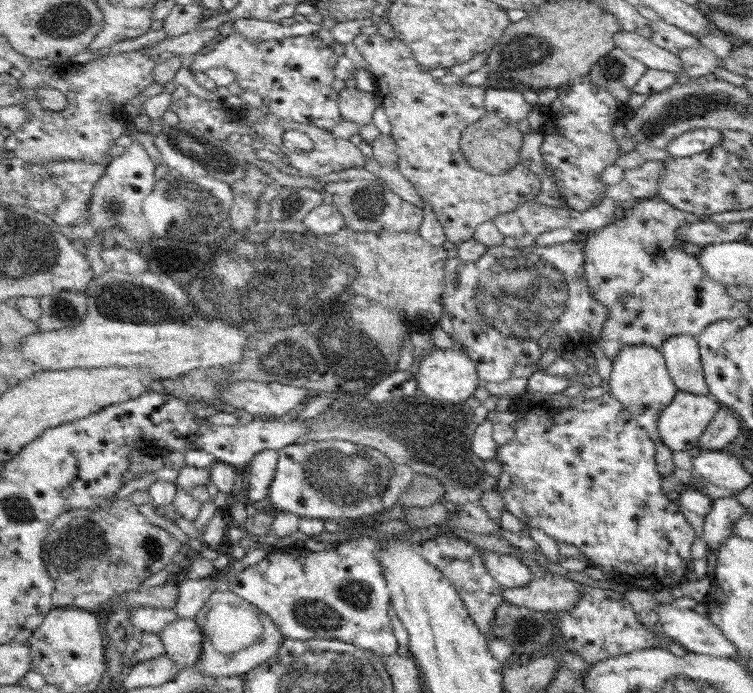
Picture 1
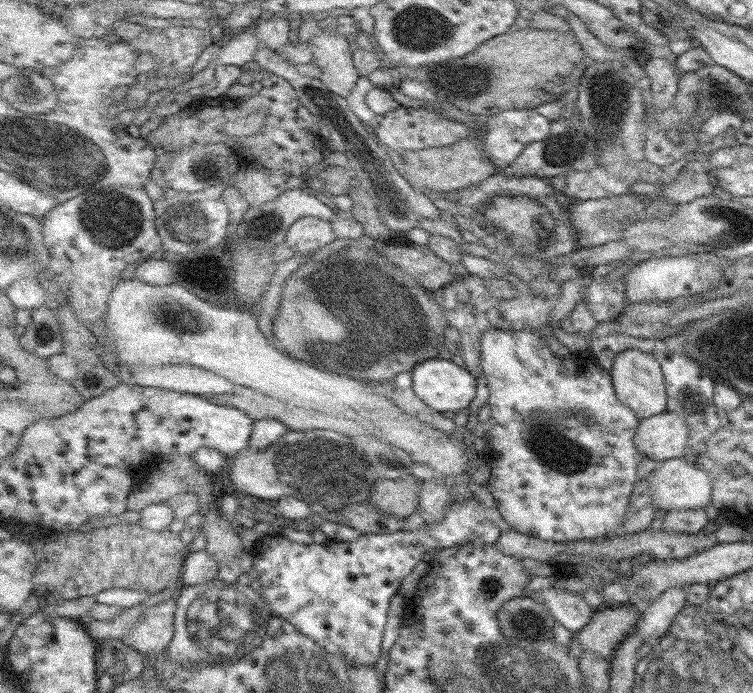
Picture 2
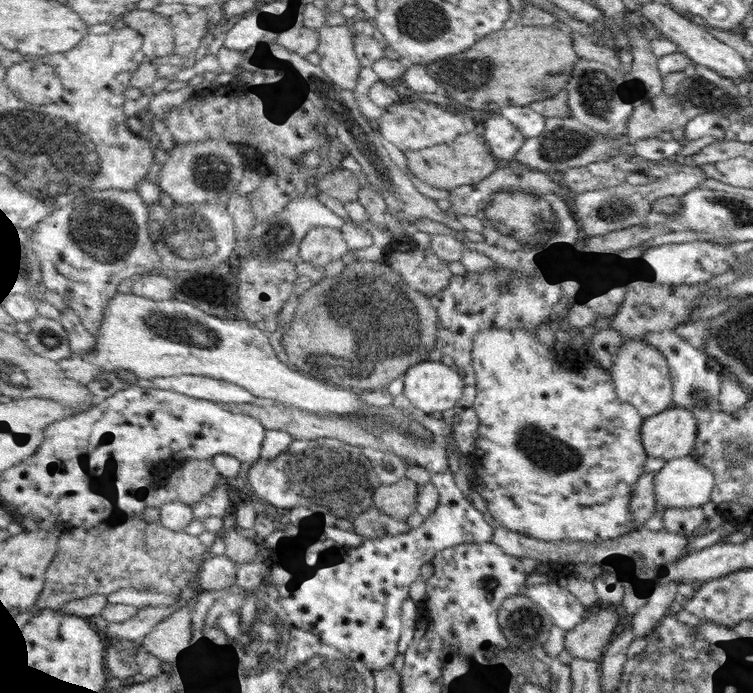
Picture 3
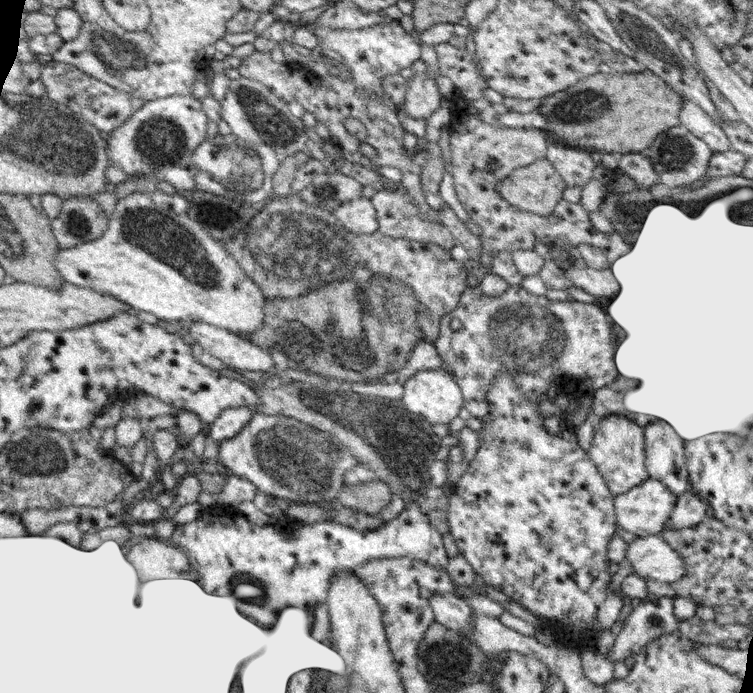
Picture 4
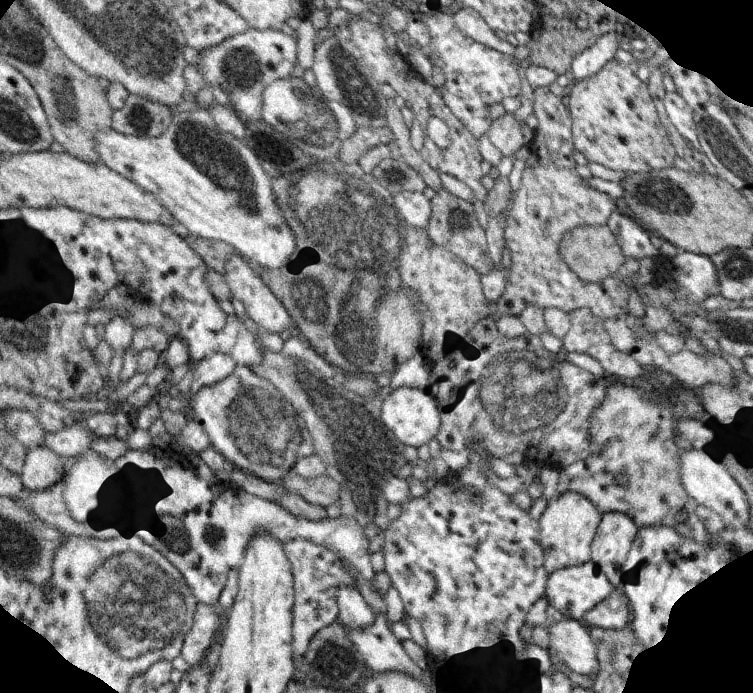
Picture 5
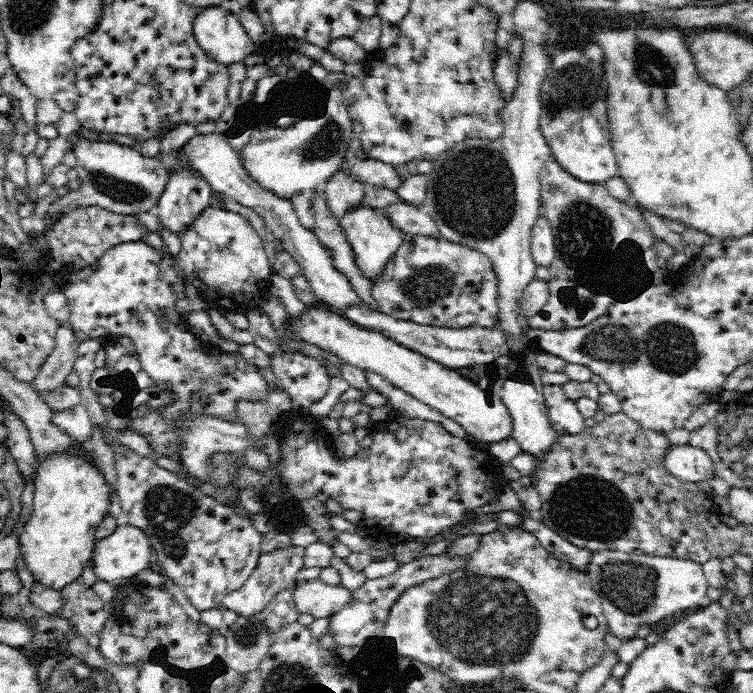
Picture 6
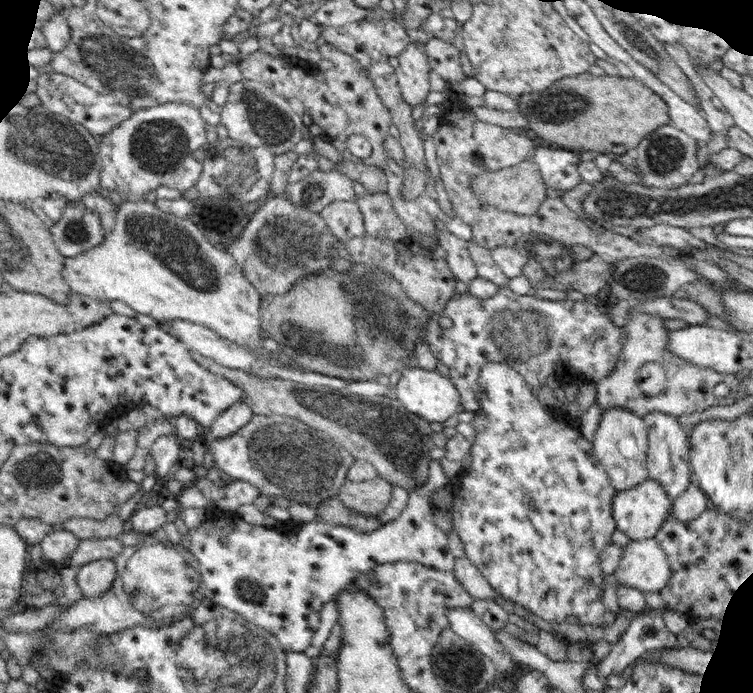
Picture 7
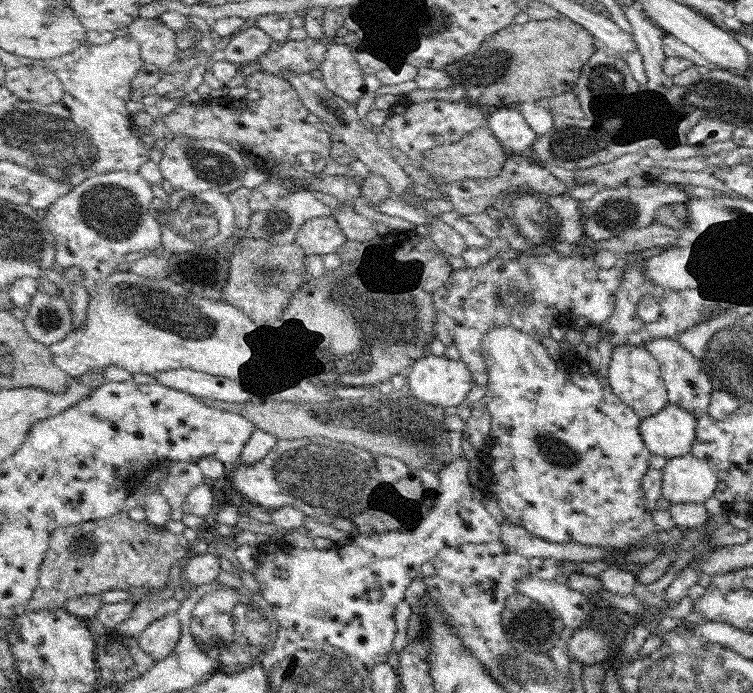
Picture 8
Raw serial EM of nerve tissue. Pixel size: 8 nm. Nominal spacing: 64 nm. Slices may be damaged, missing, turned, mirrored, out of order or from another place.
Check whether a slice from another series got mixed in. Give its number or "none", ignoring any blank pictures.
6

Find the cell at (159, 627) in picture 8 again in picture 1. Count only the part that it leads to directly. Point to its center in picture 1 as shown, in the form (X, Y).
(184, 639)

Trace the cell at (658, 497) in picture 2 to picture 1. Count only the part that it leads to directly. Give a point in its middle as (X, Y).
(716, 468)

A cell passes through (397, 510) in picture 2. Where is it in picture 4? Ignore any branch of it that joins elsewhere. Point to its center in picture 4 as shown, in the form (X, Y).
(371, 499)

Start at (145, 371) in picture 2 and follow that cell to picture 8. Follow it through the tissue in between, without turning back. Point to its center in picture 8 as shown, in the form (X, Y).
(200, 384)

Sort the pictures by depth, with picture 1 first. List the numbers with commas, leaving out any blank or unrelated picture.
1, 5, 4, 7, 8, 3, 2

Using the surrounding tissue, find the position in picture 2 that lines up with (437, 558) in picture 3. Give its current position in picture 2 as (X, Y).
(436, 557)

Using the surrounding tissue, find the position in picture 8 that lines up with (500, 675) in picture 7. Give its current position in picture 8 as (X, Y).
(573, 621)

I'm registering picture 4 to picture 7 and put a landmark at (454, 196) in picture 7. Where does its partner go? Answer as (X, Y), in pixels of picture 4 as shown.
(468, 197)

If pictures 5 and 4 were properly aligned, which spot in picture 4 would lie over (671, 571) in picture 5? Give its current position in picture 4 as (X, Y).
(729, 457)

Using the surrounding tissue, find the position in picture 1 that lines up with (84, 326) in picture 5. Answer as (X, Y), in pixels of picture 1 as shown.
(131, 508)

